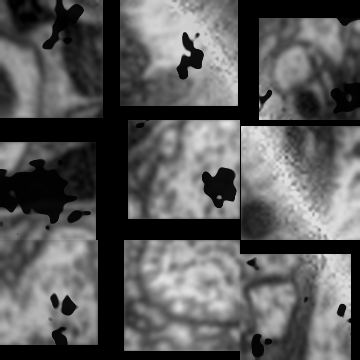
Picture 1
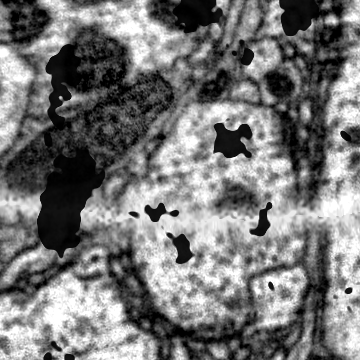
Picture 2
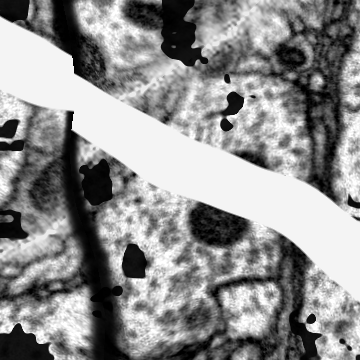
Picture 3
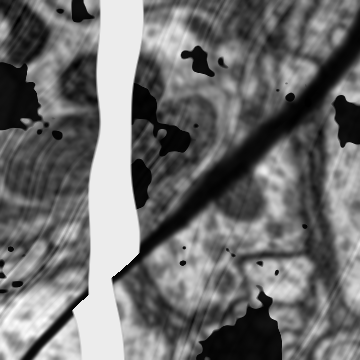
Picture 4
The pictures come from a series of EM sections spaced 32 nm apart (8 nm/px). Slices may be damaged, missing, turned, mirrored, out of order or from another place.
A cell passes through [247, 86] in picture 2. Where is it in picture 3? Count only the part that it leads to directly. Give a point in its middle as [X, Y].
[252, 63]

